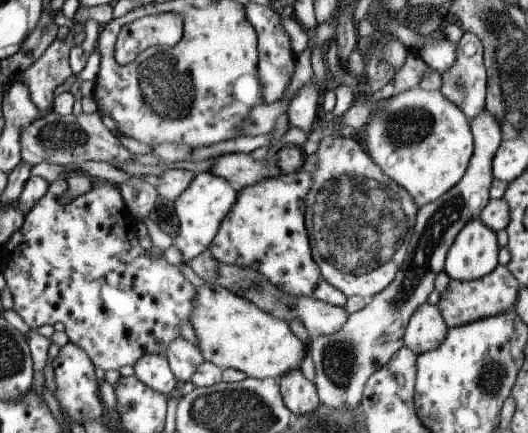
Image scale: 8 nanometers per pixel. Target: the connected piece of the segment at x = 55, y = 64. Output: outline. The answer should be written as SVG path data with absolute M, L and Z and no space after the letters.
M74 20L67 36L55 42L35 60L25 72L19 75L29 90L29 98L39 108L41 117L54 111L55 88L67 82L74 72L70 67L69 52L75 46L81 46L85 40L85 24Z

